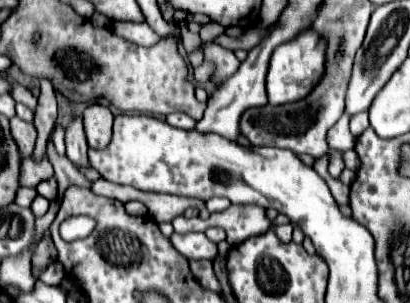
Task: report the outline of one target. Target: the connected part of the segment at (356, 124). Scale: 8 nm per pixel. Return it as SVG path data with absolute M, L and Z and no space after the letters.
M361 112L357 116L351 118L351 134L357 138L365 128L369 128L369 118L367 118L367 112Z

